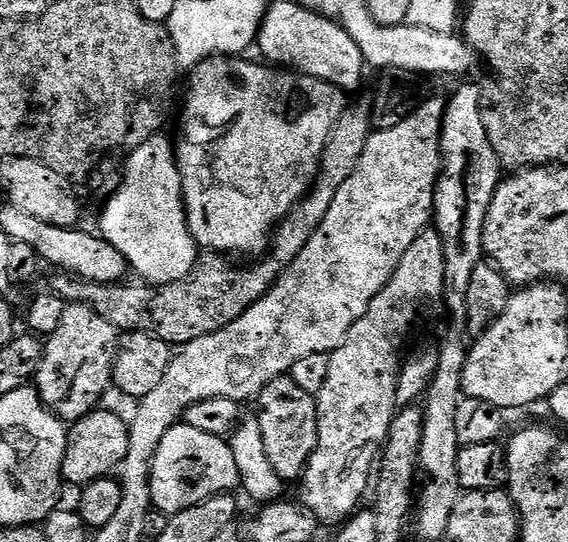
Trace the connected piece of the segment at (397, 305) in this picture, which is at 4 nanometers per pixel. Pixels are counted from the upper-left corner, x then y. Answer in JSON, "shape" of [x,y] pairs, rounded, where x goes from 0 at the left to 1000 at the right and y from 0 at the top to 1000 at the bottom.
{"shape":[[[757,421],[734,437],[731,450],[724,450],[717,465],[710,465],[710,480],[702,480],[702,494],[695,494],[688,517],[667,539],[667,546],[653,554],[646,576],[639,576],[632,590],[625,590],[604,635],[597,635],[597,642],[579,653],[576,708],[569,708],[569,716],[555,731],[558,736],[558,825],[548,849],[537,858],[537,873],[526,884],[528,932],[567,965],[606,965],[637,932],[653,852],[667,845],[678,819],[678,806],[685,803],[692,768],[702,755],[699,694],[710,673],[706,644],[713,638],[713,622],[725,613],[734,587],[759,585],[769,570],[773,574],[778,570],[782,554],[780,443],[771,435],[768,423]]]}

